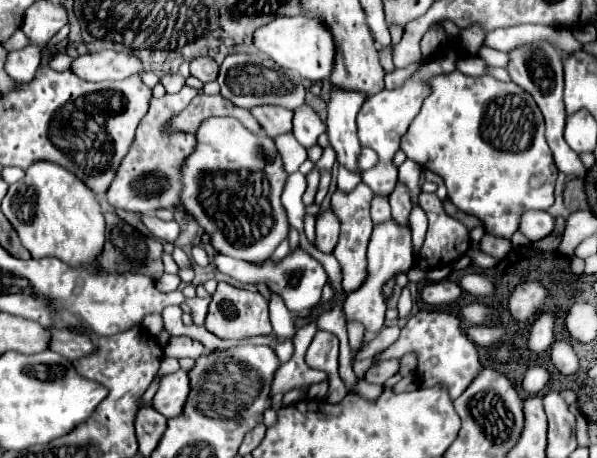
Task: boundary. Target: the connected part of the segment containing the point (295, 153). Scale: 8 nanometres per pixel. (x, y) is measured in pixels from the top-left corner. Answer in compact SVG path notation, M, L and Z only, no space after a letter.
M283 135L283 139L275 139L277 149L283 157L283 165L287 173L295 173L299 171L301 163L307 159L307 151L297 143L297 139L293 135Z

